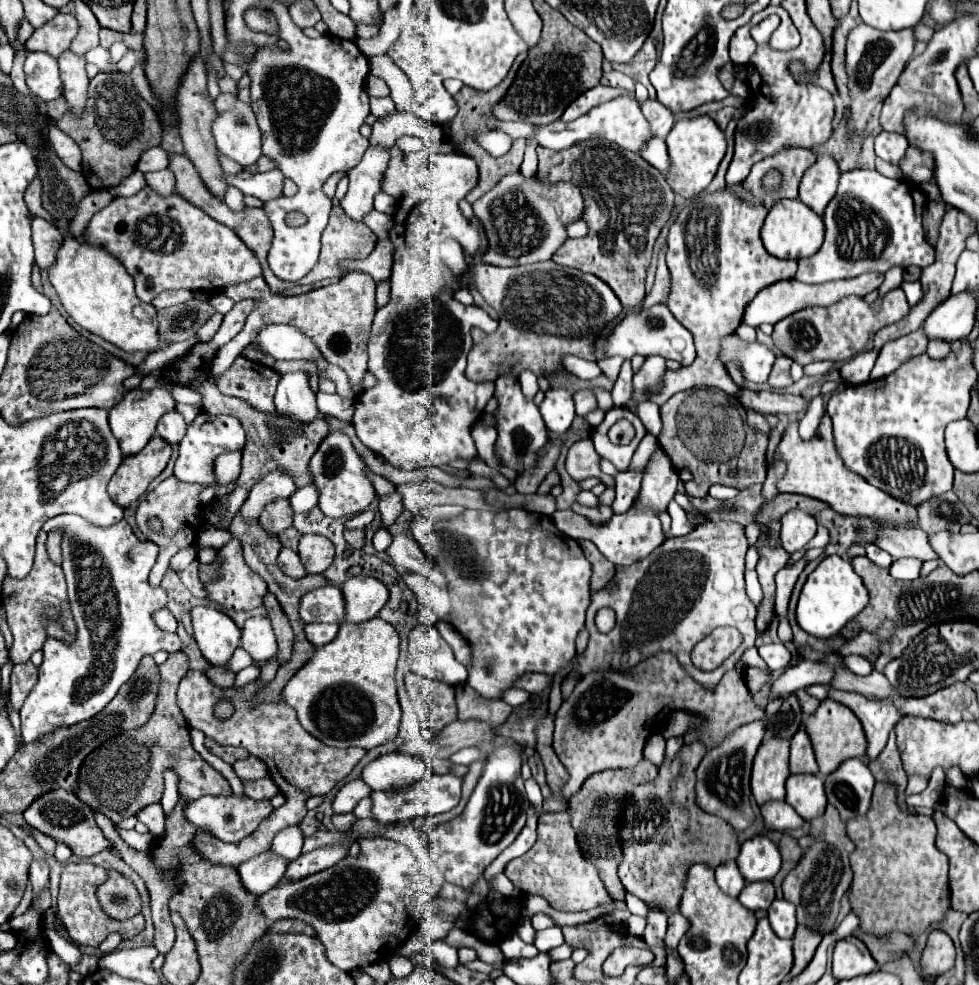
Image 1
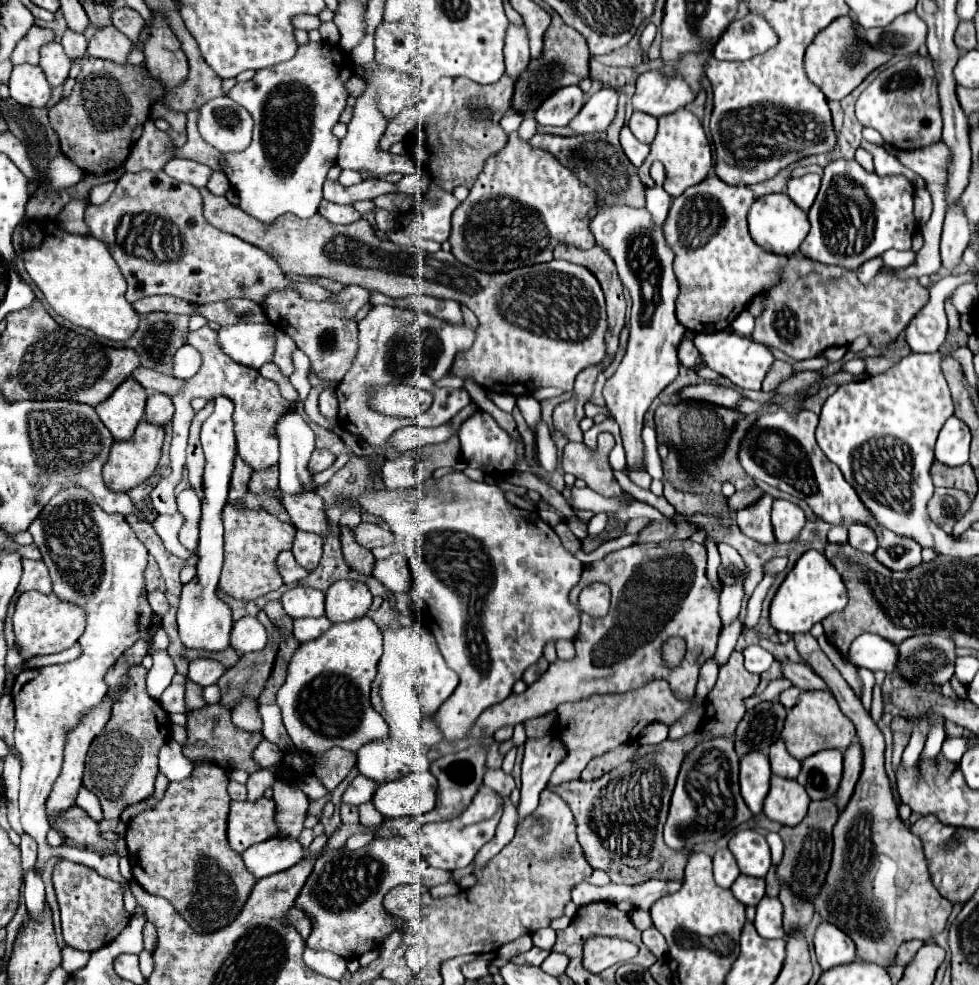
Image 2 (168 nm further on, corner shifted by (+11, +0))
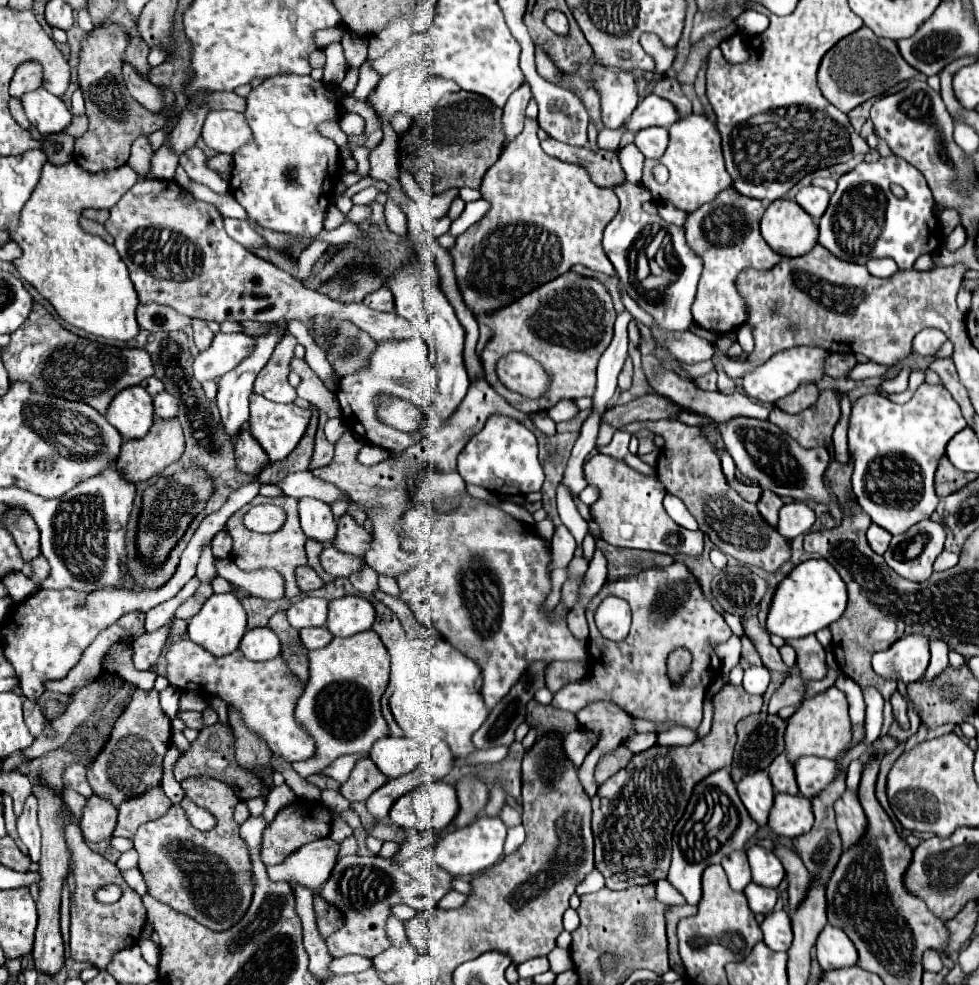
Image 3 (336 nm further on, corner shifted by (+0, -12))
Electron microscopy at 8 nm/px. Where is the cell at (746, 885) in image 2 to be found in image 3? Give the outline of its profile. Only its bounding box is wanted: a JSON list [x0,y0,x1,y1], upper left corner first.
[744,884,778,914]

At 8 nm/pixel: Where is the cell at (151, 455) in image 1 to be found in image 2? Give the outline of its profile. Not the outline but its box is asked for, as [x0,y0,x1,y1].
[103,420,165,492]

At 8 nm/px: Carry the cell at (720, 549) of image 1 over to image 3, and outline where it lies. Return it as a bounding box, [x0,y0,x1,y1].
[550,562,732,730]

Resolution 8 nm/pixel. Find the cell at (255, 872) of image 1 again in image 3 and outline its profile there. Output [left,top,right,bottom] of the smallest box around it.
[268,838,338,888]

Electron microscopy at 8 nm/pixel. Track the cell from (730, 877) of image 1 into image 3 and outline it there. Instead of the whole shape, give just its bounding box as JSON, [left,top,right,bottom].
[722,850,752,892]

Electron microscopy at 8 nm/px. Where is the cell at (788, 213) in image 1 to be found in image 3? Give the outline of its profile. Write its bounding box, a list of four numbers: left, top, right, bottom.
[760,200,818,258]

